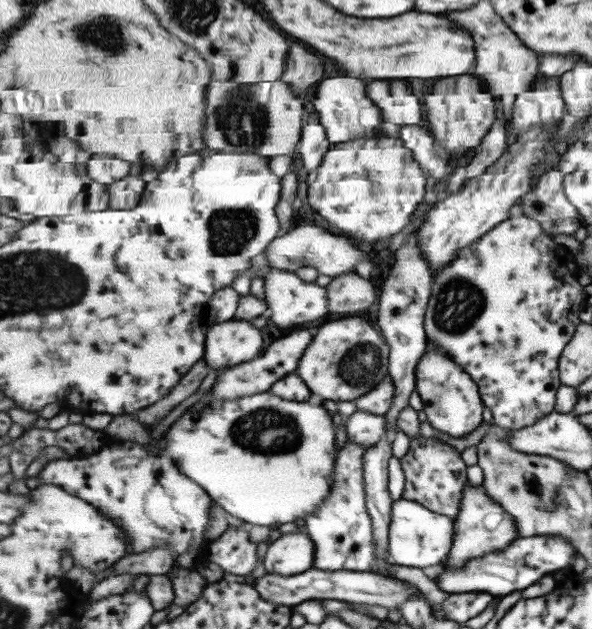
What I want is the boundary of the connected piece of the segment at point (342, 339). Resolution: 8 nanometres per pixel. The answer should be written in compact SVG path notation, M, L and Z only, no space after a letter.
M366 315L343 317L337 322L325 322L318 329L297 372L315 394L323 394L327 400L357 400L389 375L390 354L385 335L373 328Z

